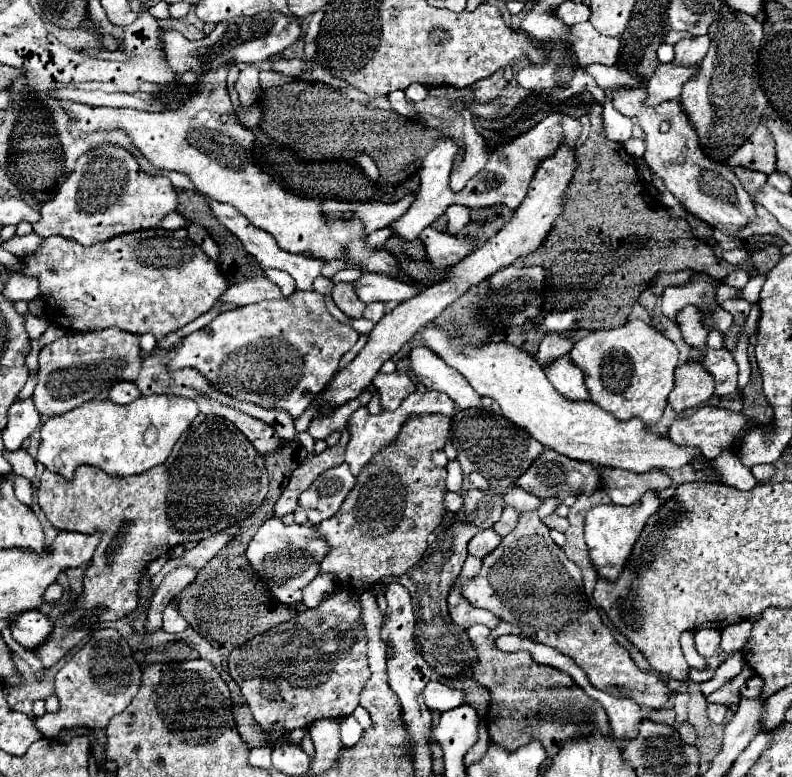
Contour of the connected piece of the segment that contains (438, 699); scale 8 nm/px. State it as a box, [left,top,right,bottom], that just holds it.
[424,679,466,713]

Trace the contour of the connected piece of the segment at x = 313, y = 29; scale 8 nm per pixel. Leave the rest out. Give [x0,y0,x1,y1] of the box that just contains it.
[302,9,324,45]

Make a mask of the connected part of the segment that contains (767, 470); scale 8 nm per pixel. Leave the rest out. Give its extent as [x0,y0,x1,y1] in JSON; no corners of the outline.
[750,464,774,481]

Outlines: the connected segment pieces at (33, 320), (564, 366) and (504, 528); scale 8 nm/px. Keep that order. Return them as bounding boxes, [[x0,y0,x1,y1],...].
[[24,315,48,339],[544,355,584,399],[492,507,518,537]]

